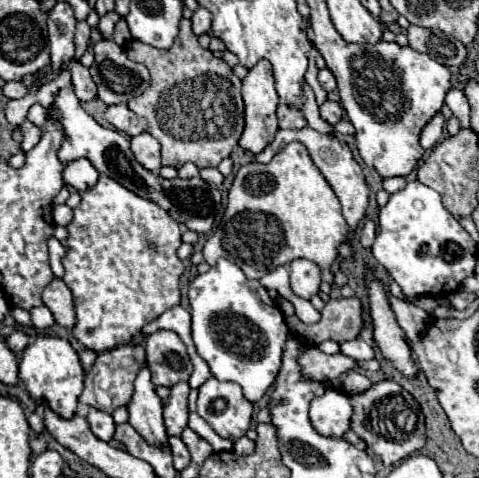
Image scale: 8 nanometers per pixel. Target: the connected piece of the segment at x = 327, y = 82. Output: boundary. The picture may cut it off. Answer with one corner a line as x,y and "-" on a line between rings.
328,67
320,69
320,73
318,73
318,81
320,81
320,85
322,85
328,93
336,89
336,79
334,79
334,75
332,75
332,71
330,71

